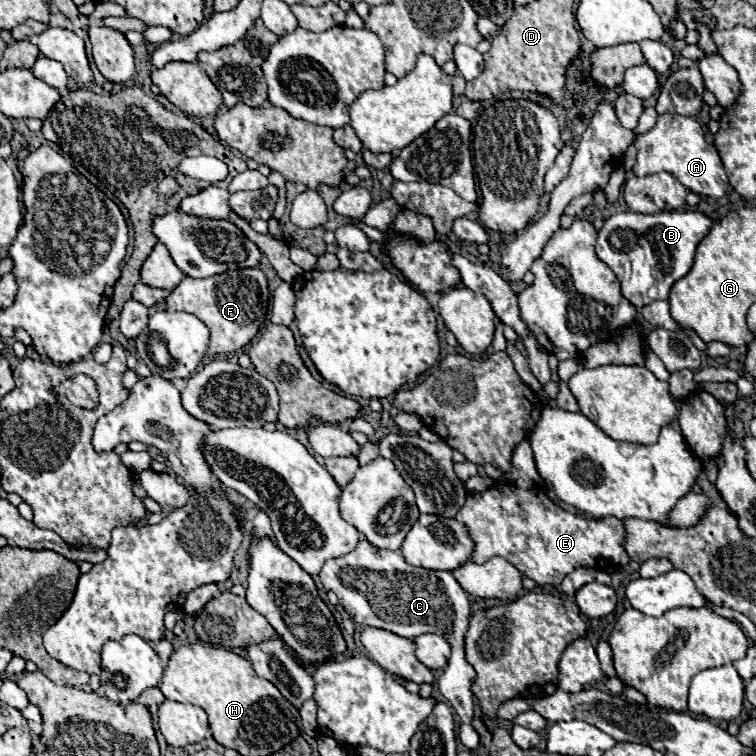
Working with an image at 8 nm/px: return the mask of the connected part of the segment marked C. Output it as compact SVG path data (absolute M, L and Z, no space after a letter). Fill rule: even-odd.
M362 539L354 551L326 561L320 571L320 581L324 589L334 591L338 595L338 603L358 625L380 627L408 639L416 639L418 635L424 633L436 633L448 639L452 647L452 657L448 669L444 669L438 681L438 687L440 693L452 703L452 707L462 719L458 735L460 741L468 749L476 749L480 737L470 725L474 709L472 683L476 679L476 671L464 657L464 637L468 631L470 601L460 583L454 579L452 571L430 571L408 565L400 551L380 551L372 547L366 539ZM402 573L404 573L404 589L402 589Z

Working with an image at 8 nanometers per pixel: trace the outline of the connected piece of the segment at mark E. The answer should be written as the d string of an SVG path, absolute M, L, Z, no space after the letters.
M500 483L482 493L472 493L456 519L468 527L474 541L474 563L484 563L490 557L500 555L540 587L560 585L564 575L576 567L606 569L610 565L624 567L630 563L630 557L622 547L624 525L620 519L584 519L560 509L544 491Z

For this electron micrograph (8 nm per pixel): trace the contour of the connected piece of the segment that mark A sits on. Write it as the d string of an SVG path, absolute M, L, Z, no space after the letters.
M664 113L658 117L656 125L648 133L636 137L634 145L638 149L638 159L636 159L636 165L632 171L638 177L668 171L688 191L692 191L696 195L708 195L708 197L722 197L728 189L728 177L722 167L722 159L720 159L716 147L706 141L702 125L698 123L696 117Z

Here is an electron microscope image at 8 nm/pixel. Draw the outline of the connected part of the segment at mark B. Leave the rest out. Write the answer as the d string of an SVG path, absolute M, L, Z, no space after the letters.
M634 211L614 213L604 219L602 229L598 231L596 255L604 261L622 283L622 293L636 309L652 303L648 291L654 287L654 299L668 299L670 287L674 281L684 277L694 259L694 251L702 237L710 231L714 221L702 211L668 211L656 215L642 215Z

